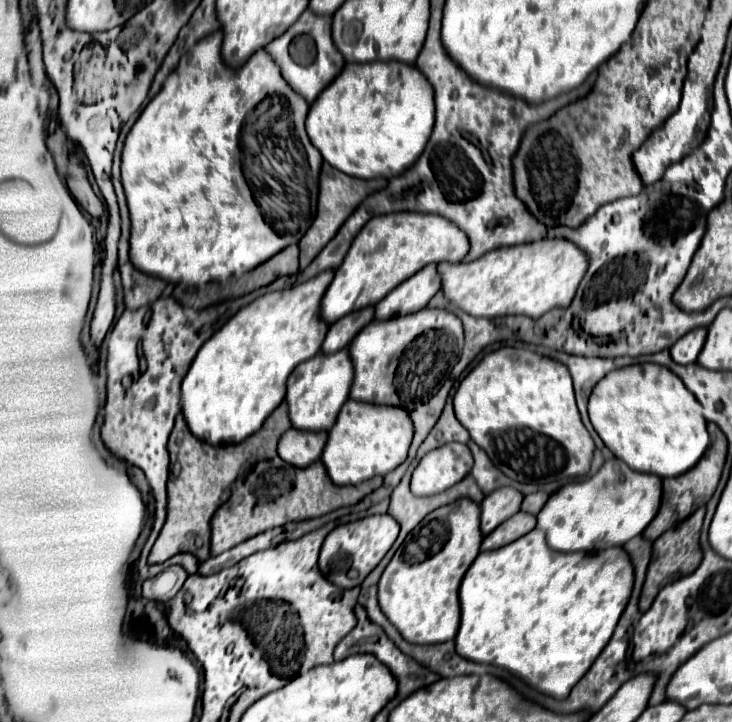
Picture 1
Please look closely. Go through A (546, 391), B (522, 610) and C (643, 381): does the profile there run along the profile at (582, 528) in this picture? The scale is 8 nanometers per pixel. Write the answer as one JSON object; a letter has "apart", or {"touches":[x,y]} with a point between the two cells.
{"A":{"touches":[571,480]},"B":{"touches":[573,551]},"C":{"touches":[635,468]}}

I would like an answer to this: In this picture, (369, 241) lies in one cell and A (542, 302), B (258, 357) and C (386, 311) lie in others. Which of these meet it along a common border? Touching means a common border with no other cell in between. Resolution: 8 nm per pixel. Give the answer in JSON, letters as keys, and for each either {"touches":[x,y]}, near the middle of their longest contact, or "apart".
{"A":{"touches":[450,261]},"B":{"touches":[323,296]},"C":{"touches":[403,281]}}

